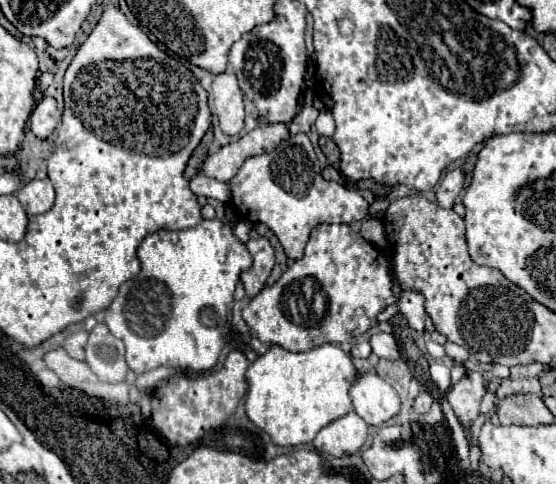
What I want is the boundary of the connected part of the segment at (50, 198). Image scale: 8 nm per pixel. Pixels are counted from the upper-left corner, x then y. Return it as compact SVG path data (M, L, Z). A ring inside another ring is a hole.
M33 179L17 191L17 199L21 201L27 215L39 215L39 213L47 213L53 207L55 191L49 181Z

